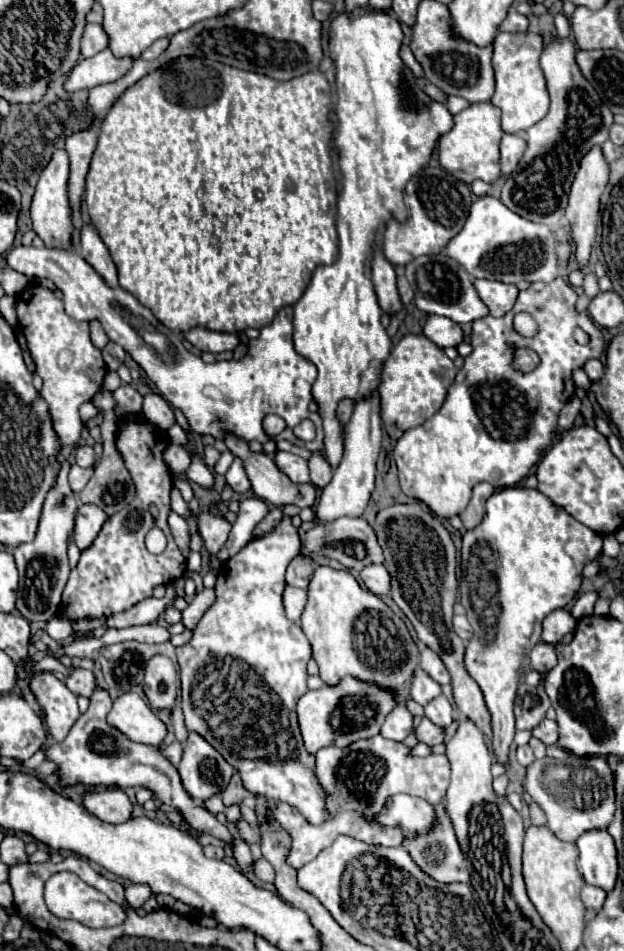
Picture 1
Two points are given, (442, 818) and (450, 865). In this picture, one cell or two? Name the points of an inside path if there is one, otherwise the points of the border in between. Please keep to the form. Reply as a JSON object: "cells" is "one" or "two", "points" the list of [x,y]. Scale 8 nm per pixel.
{"cells":"one","points":[[450,842]]}

